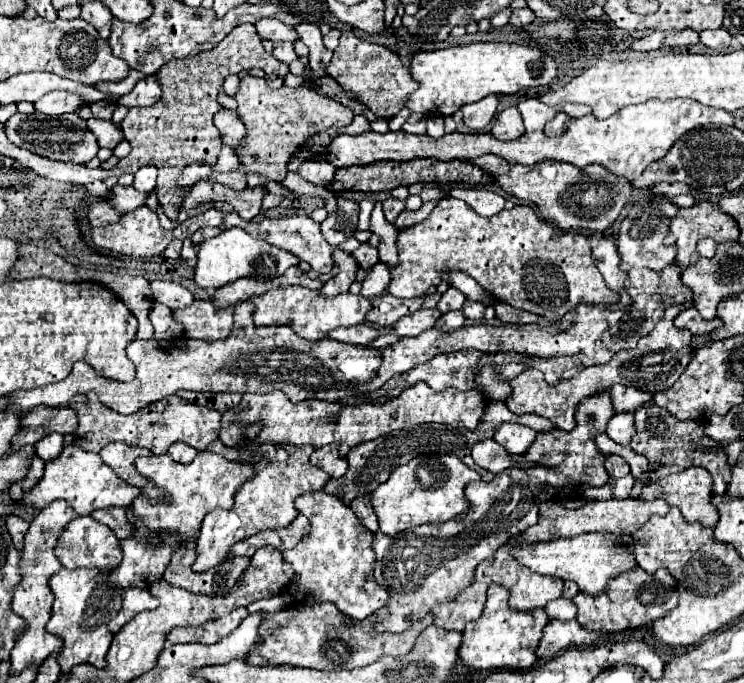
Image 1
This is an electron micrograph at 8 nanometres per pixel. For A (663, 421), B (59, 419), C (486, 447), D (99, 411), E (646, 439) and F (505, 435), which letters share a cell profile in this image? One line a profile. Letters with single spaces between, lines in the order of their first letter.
A E
B
C
D
F

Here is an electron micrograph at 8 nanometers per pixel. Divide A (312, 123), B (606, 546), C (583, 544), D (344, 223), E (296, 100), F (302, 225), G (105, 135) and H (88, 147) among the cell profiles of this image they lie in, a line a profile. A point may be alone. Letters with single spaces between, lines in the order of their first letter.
A E
B C
D
F
G
H

